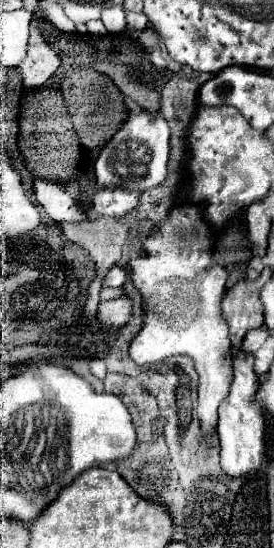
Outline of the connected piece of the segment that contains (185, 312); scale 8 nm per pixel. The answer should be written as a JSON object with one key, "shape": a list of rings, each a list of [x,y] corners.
{"shape":[[[189,203],[175,207],[167,221],[149,237],[139,239],[131,251],[131,281],[143,295],[145,323],[133,337],[129,355],[137,365],[159,363],[169,353],[185,353],[193,359],[199,373],[197,415],[203,443],[209,443],[217,433],[217,409],[233,383],[229,327],[221,315],[227,271],[213,263],[211,251],[211,227],[201,217],[201,207]]]}

